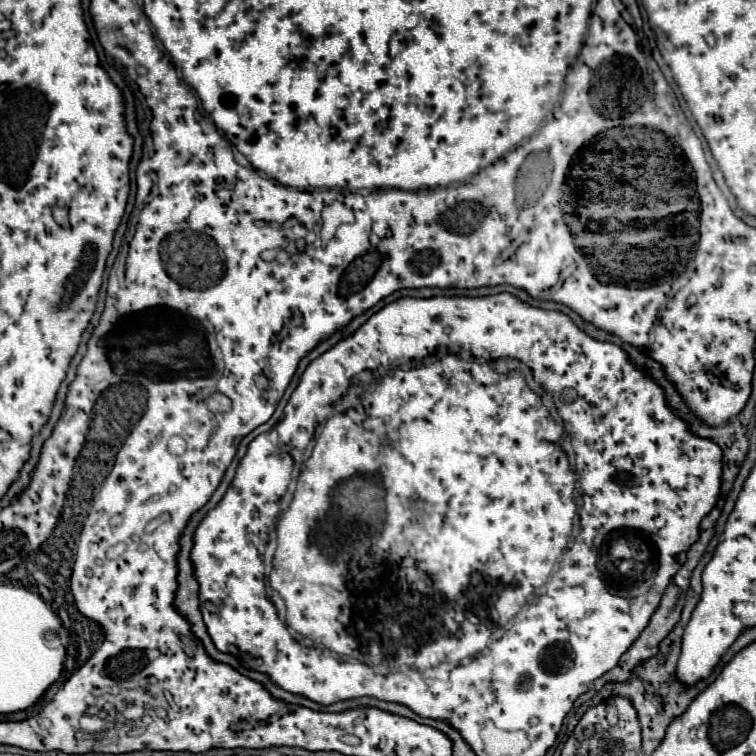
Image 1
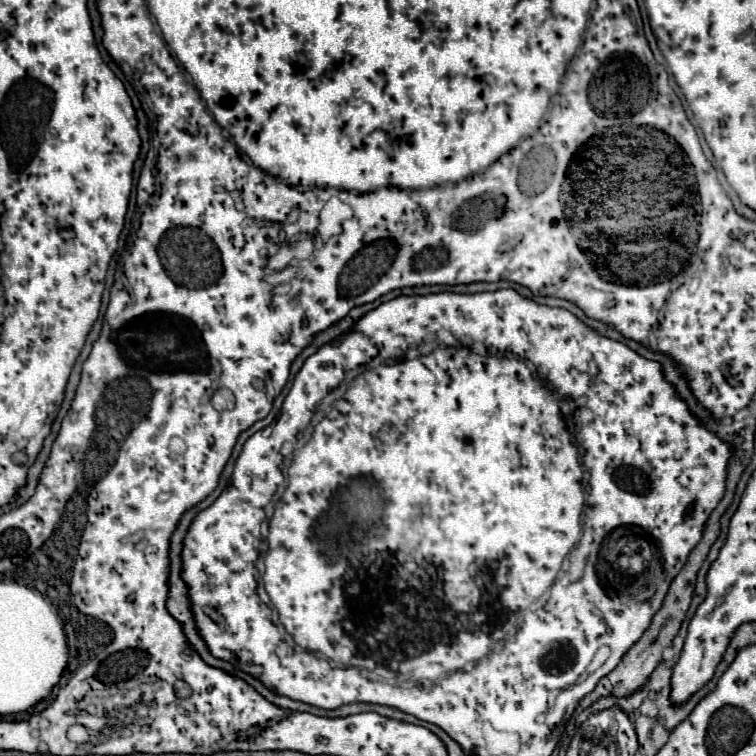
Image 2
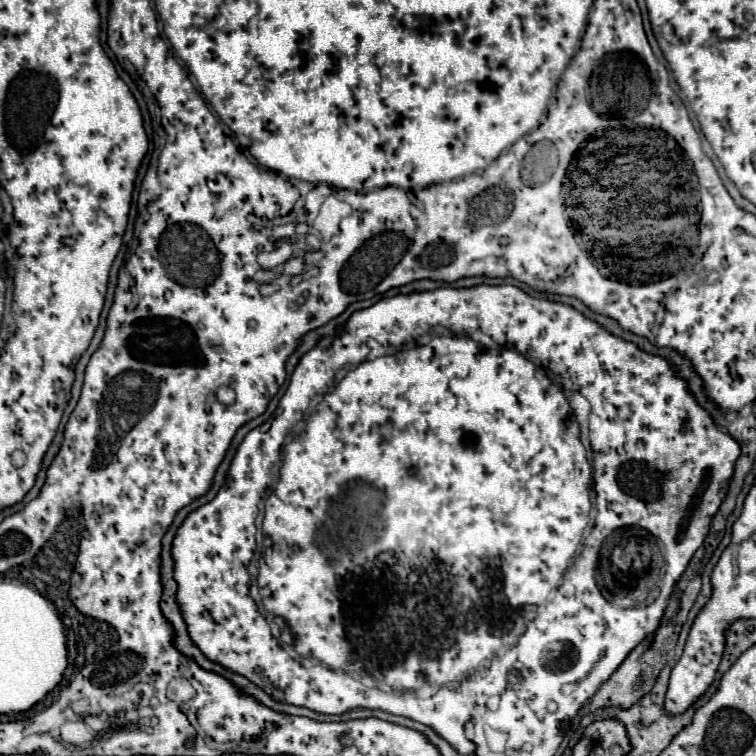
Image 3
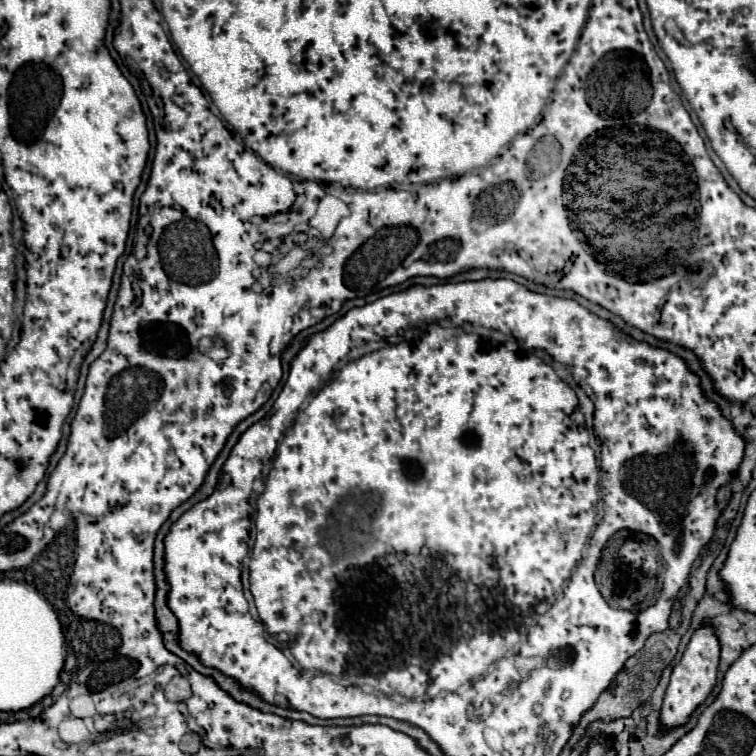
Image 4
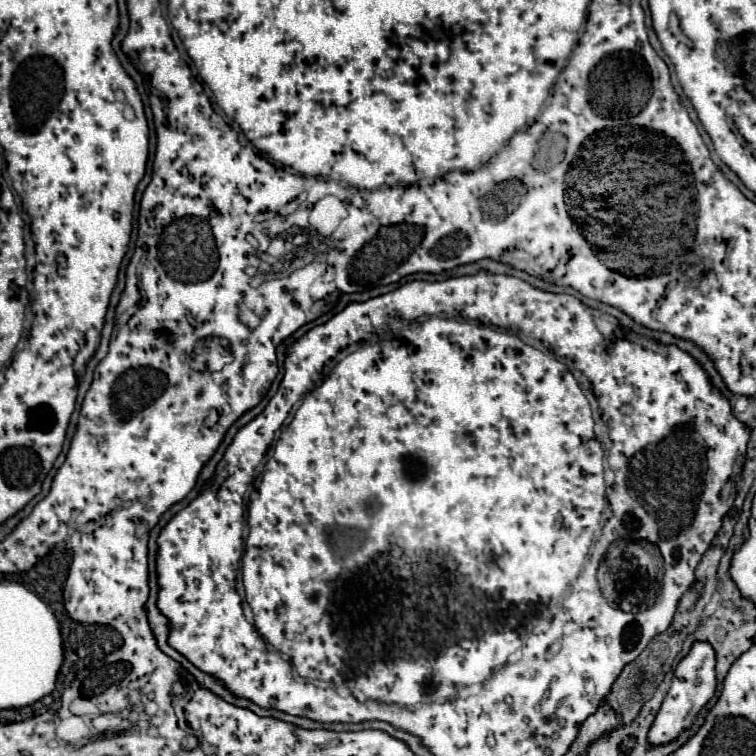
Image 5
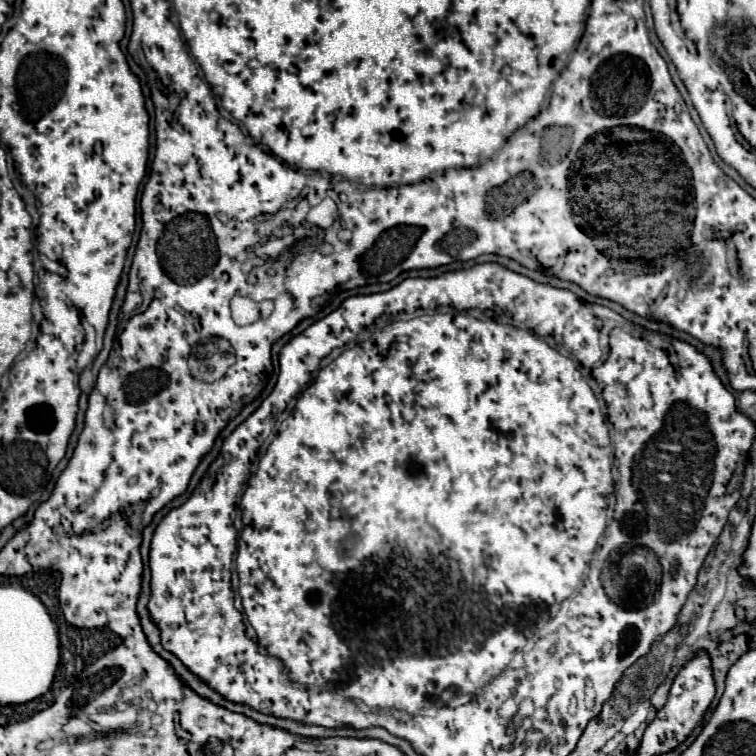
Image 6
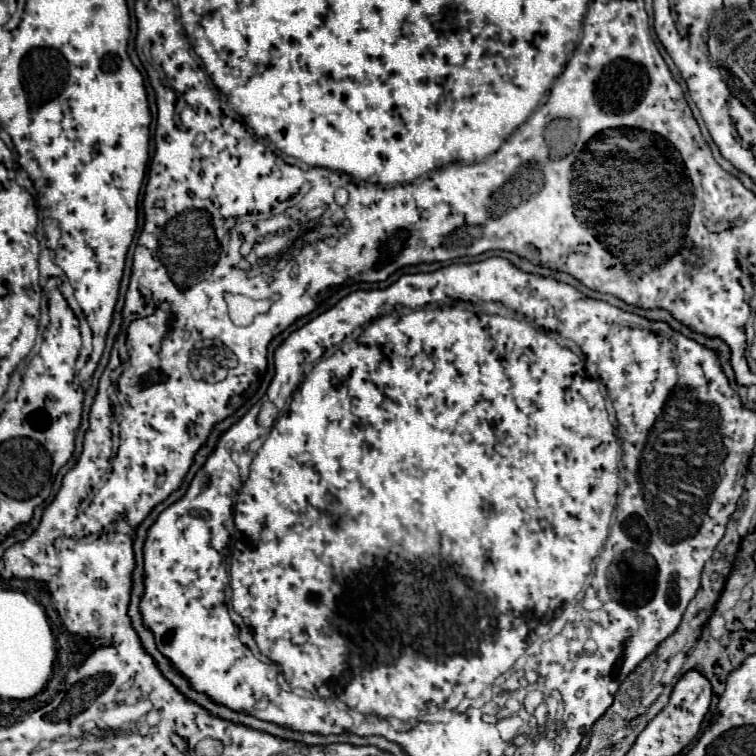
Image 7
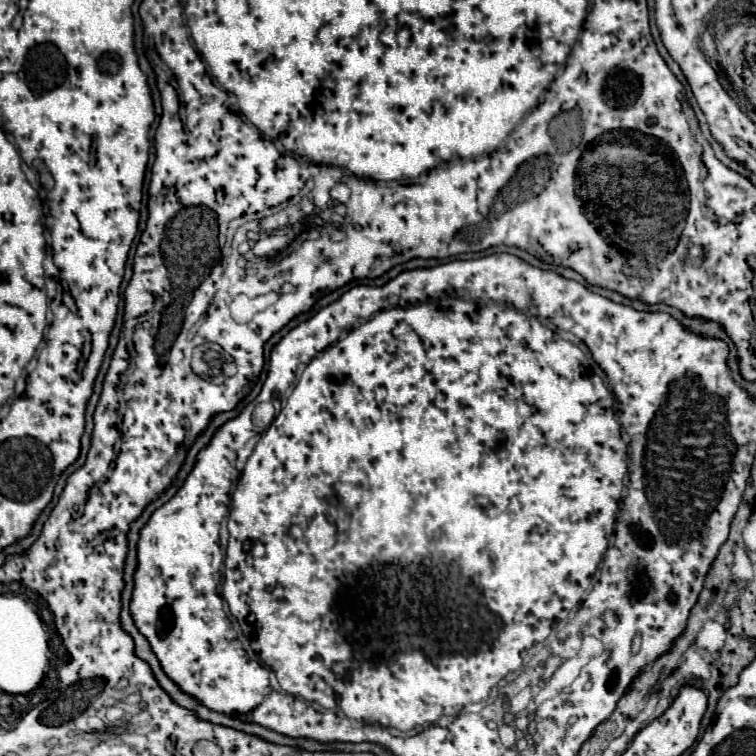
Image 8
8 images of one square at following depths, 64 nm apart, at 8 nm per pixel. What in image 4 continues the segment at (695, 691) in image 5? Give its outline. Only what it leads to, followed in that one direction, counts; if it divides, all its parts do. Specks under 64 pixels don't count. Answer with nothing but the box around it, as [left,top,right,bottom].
[660,626,720,732]

